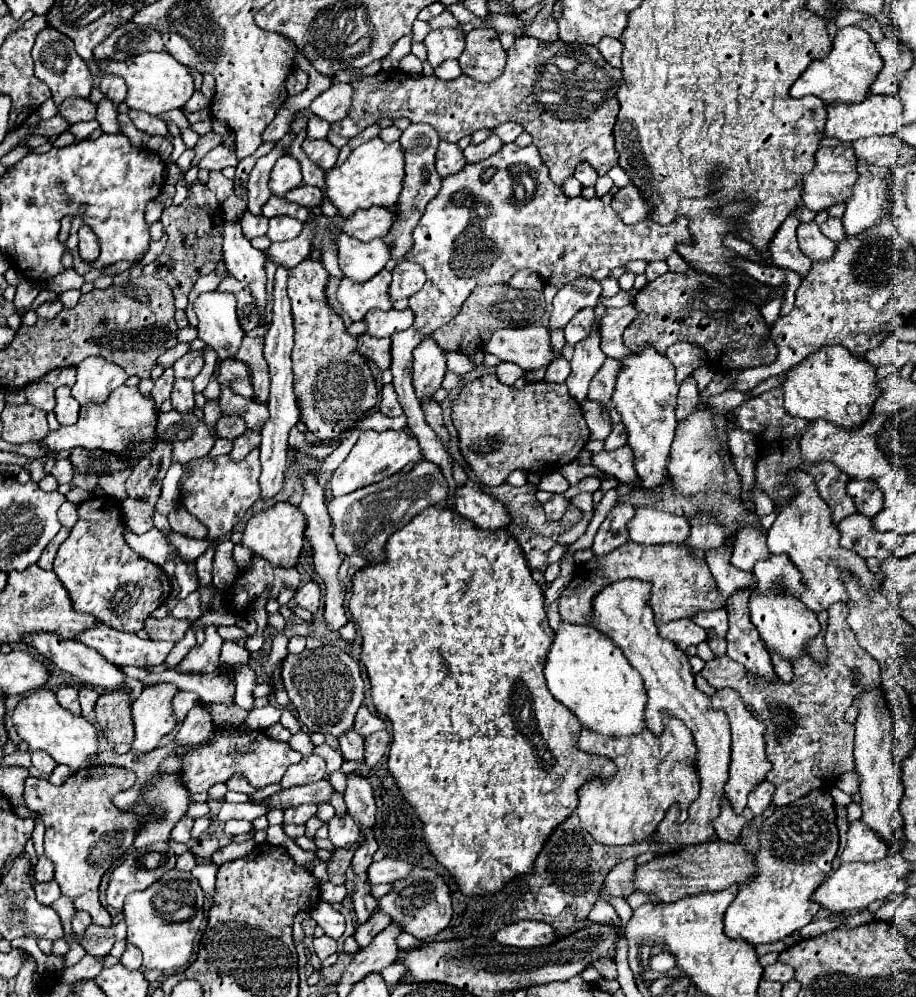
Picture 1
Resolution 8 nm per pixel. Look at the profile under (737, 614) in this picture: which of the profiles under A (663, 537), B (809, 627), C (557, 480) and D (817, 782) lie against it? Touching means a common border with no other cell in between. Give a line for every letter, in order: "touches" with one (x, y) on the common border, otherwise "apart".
A: apart
B: touches (754, 624)
C: apart
D: touches (748, 669)

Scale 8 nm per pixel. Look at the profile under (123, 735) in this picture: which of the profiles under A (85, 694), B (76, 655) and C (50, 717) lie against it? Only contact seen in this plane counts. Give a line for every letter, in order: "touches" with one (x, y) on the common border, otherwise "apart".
A: touches (96, 701)
B: touches (113, 690)
C: touches (98, 729)

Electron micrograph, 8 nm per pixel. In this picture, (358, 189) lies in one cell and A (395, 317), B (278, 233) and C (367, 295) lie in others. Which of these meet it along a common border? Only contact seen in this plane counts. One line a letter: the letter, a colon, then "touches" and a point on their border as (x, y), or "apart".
A: apart
B: apart
C: apart

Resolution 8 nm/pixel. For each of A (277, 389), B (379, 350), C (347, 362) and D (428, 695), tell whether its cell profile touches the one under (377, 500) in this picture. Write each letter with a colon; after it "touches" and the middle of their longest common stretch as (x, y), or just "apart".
A: apart
B: apart
C: apart
D: touches (399, 529)

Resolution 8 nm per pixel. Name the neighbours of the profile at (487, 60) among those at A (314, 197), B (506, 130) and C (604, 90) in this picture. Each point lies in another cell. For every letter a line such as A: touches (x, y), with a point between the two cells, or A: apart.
A: apart
B: apart
C: touches (493, 79)

